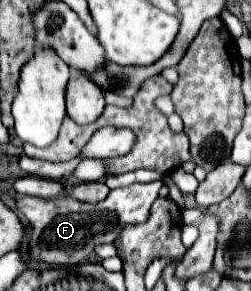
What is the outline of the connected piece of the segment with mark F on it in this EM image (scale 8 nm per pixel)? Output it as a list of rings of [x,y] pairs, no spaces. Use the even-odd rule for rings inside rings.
[[[153,181],[153,183],[135,183],[123,189],[113,189],[105,201],[95,205],[71,199],[67,195],[55,199],[39,199],[27,195],[21,197],[17,201],[17,207],[33,227],[33,233],[29,237],[31,261],[45,263],[45,265],[63,265],[63,267],[87,263],[95,245],[113,243],[119,231],[127,223],[147,221],[149,209],[153,201],[159,197],[161,187],[163,181]]]

